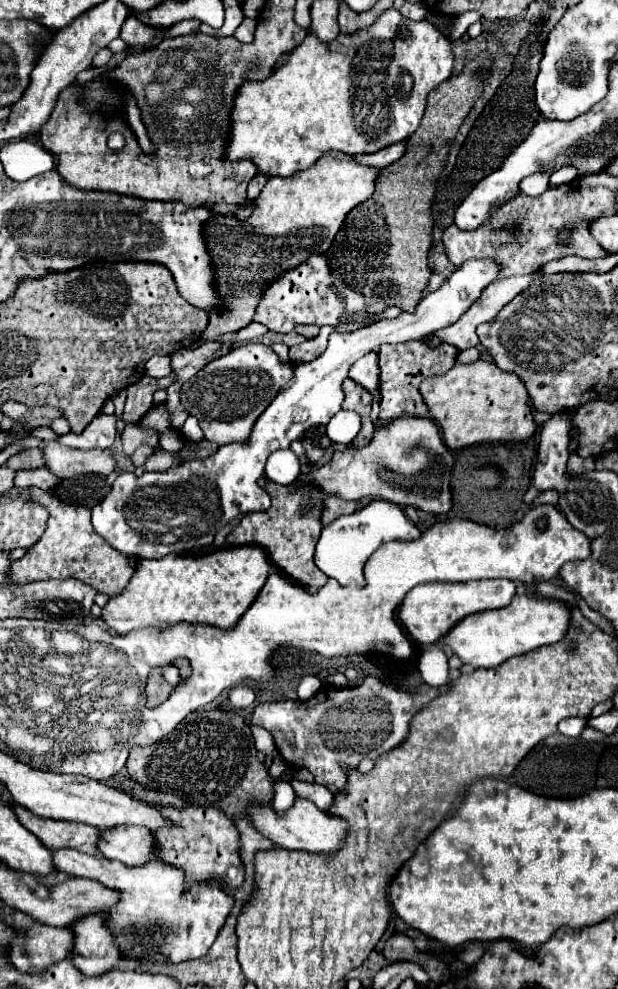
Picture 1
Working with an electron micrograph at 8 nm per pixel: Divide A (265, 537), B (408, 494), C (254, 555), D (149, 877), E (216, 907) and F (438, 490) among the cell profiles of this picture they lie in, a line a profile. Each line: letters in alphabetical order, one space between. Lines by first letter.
A
B F
C
D E

